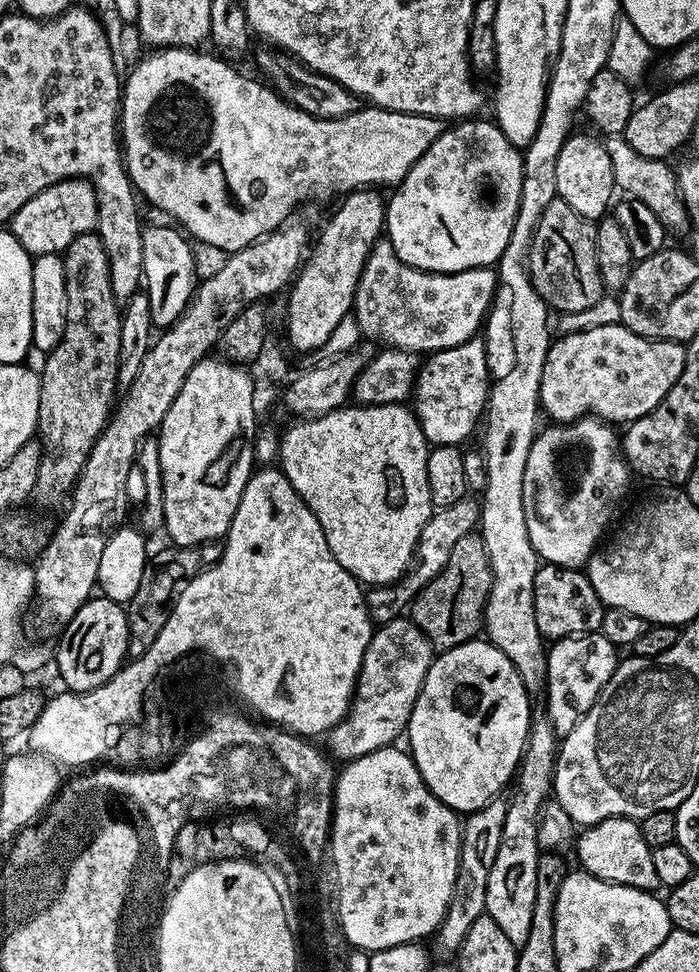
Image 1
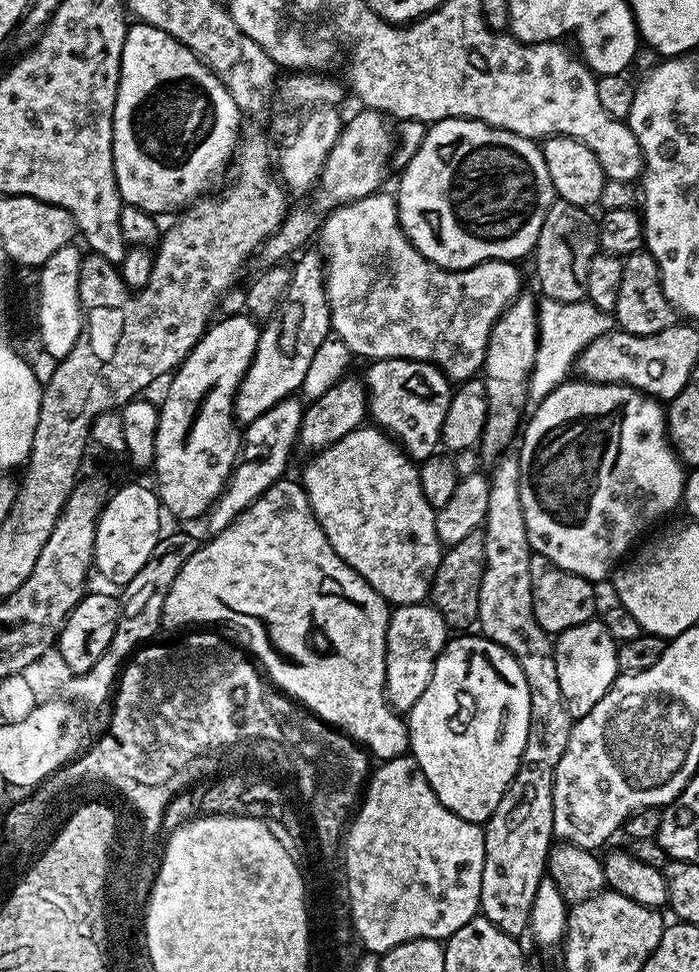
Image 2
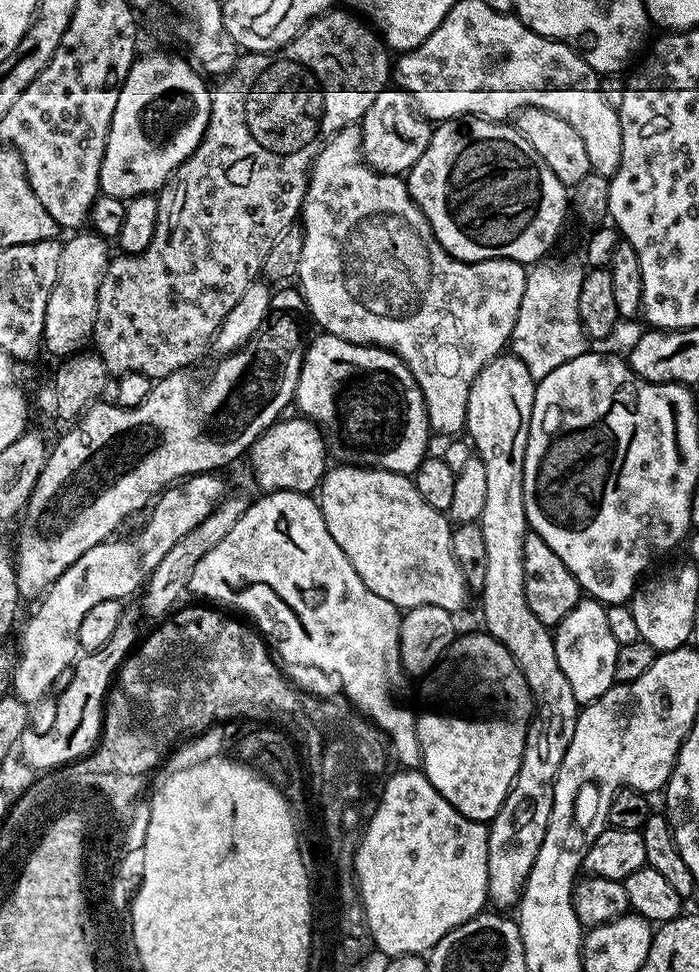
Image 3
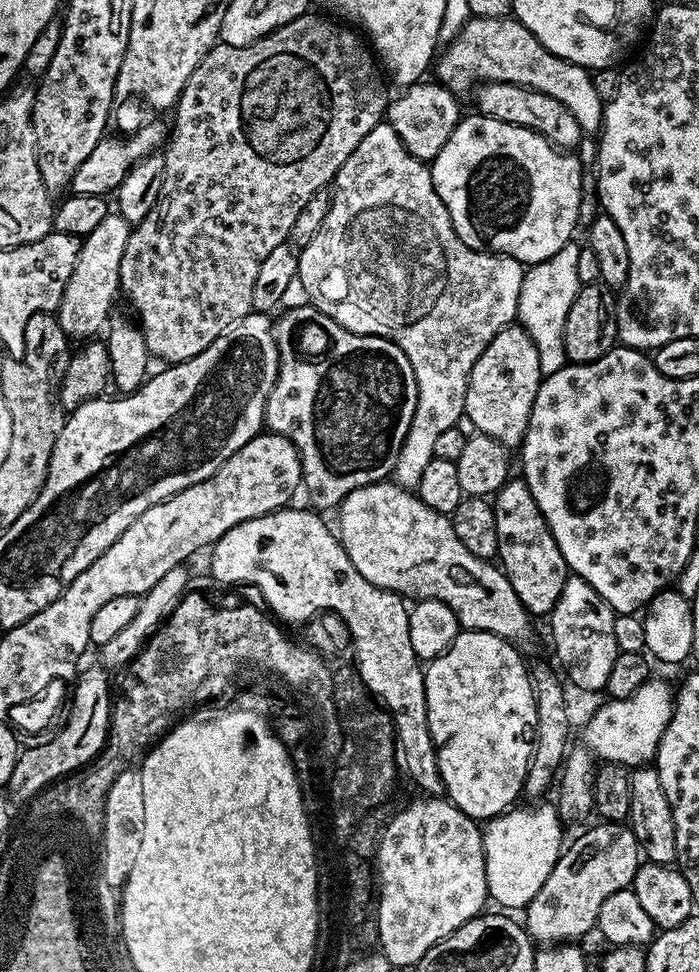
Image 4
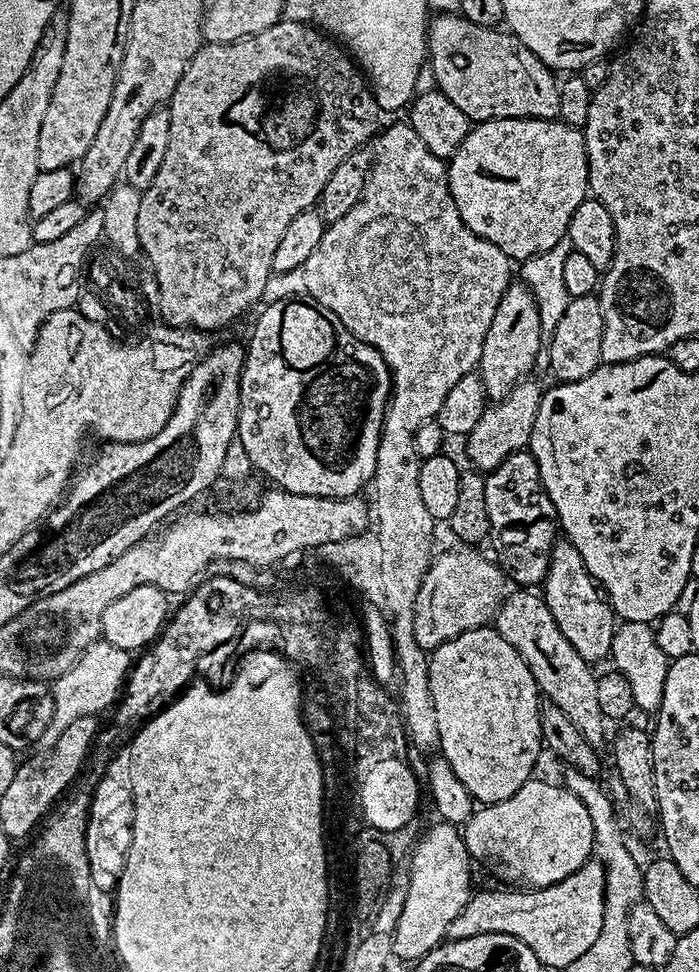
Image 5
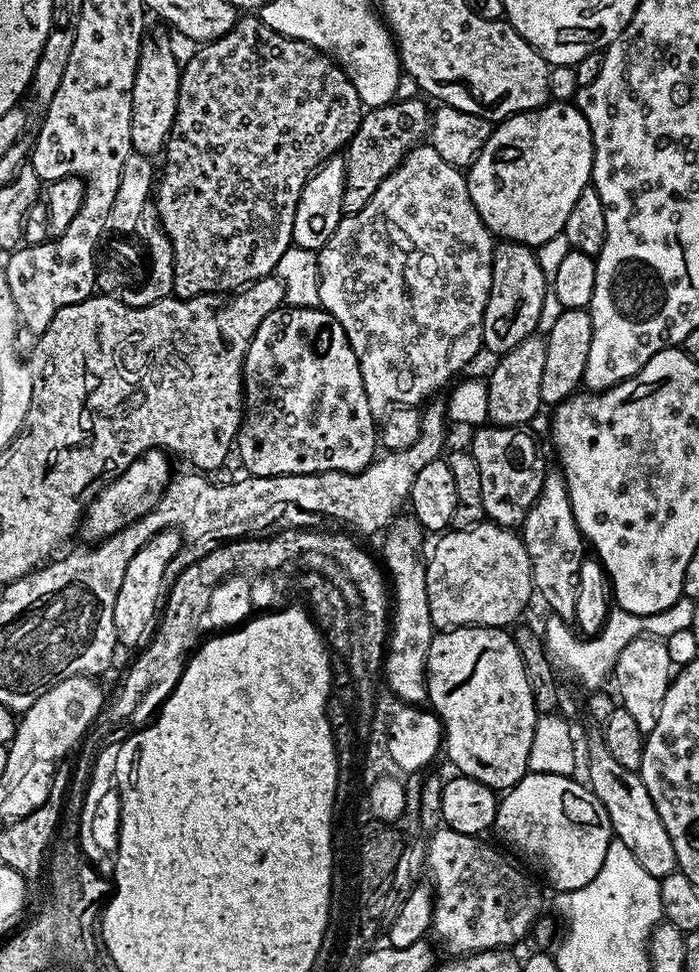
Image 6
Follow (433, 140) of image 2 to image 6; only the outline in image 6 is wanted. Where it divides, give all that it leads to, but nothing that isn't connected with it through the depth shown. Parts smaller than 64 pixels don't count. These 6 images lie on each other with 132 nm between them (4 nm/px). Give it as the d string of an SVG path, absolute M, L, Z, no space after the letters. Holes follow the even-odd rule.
M549 102L543 108L535 108L533 112L519 112L516 116L509 116L507 120L501 120L493 127L492 133L488 135L488 141L482 146L482 150L472 161L466 172L468 178L468 189L470 198L482 218L482 222L488 227L493 237L504 242L514 244L527 244L539 246L550 242L550 238L561 235L566 226L566 218L570 218L570 210L574 210L574 202L578 202L578 194L589 187L592 179L592 131L586 122L586 118L572 102Z

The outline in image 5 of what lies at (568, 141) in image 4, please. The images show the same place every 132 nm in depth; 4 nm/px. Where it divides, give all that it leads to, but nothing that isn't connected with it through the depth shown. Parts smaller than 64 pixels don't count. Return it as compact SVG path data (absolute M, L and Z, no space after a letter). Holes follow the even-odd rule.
M436 14L431 17L428 26L428 55L427 63L432 64L434 68L434 78L436 79L436 87L446 98L450 98L450 102L454 102L454 106L458 106L458 110L462 110L462 114L466 114L469 121L483 122L486 120L554 120L559 117L559 96L560 84L558 80L552 76L553 69L547 64L543 64L534 53L527 48L526 45L513 36L507 30L501 30L499 27L487 28L486 26L478 26L474 22L470 22L465 16L459 14Z

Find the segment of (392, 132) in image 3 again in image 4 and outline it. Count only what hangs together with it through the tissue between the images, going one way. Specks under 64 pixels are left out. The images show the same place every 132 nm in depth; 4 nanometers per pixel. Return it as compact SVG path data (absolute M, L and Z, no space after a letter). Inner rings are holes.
M421 82L405 87L400 97L393 99L386 109L386 122L394 126L398 138L414 154L414 158L425 162L431 162L446 146L446 138L455 130L456 123L462 119L462 111L456 105L457 97L449 92L439 82Z

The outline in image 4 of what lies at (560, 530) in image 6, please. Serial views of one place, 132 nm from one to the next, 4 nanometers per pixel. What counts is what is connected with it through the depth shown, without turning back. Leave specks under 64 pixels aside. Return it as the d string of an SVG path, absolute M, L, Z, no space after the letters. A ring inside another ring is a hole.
M569 575L566 586L562 586L562 594L550 613L552 620L552 644L556 647L556 656L564 667L563 675L573 680L584 692L600 692L606 686L606 678L610 678L610 670L614 667L614 658L618 651L614 638L614 622L617 613L610 605L580 576Z

